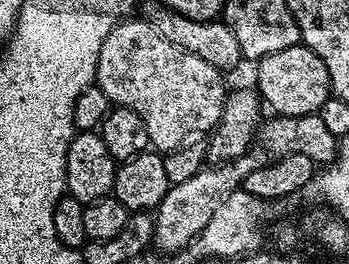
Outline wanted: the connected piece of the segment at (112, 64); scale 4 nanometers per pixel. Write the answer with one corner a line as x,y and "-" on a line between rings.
128,19
113,27
101,45
101,55
97,59
94,84
111,100
112,106
132,109
141,115
145,131
149,131
151,145
159,151
176,150
192,140
194,133
210,134
225,117
225,106
229,101
228,86
223,86
224,74
213,63
197,59
179,49
169,39
165,39
149,23
142,19

